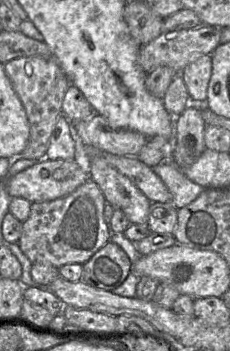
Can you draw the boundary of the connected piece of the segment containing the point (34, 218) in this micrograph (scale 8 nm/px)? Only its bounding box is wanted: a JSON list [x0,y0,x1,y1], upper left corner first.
[17,178,112,268]

